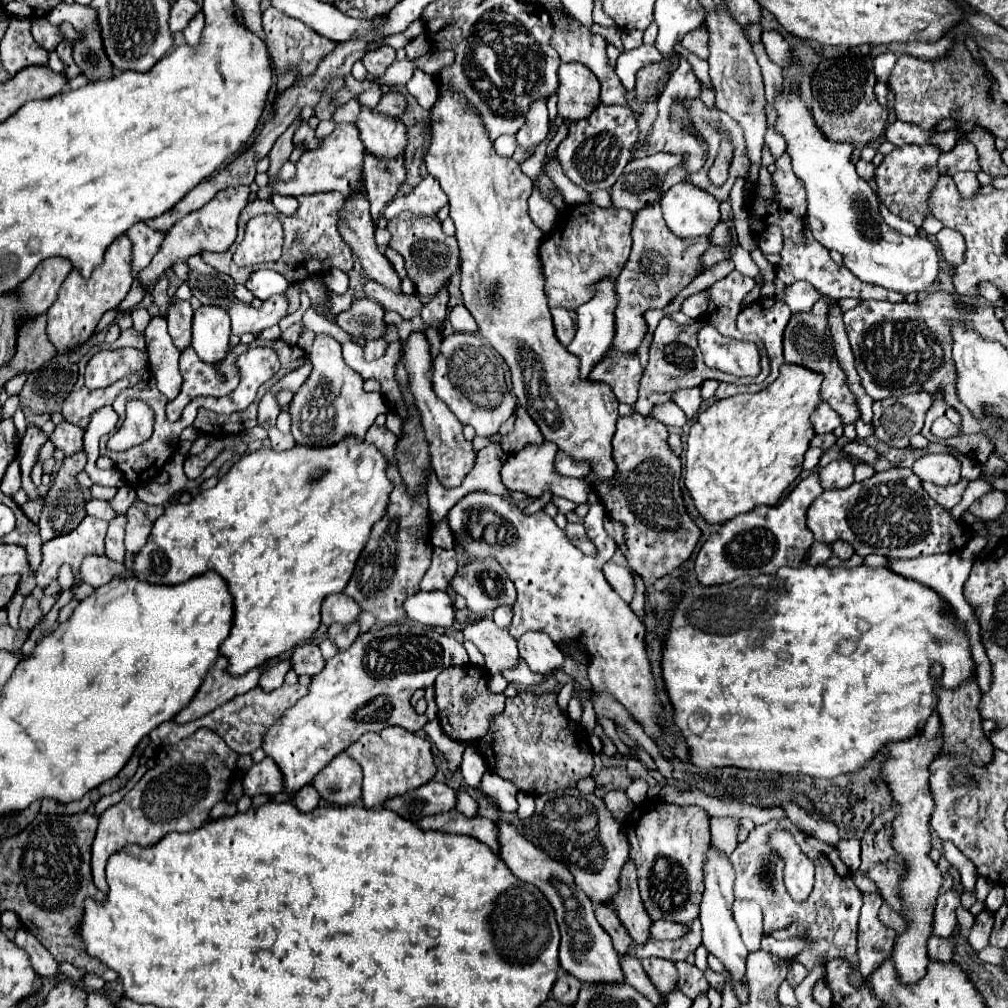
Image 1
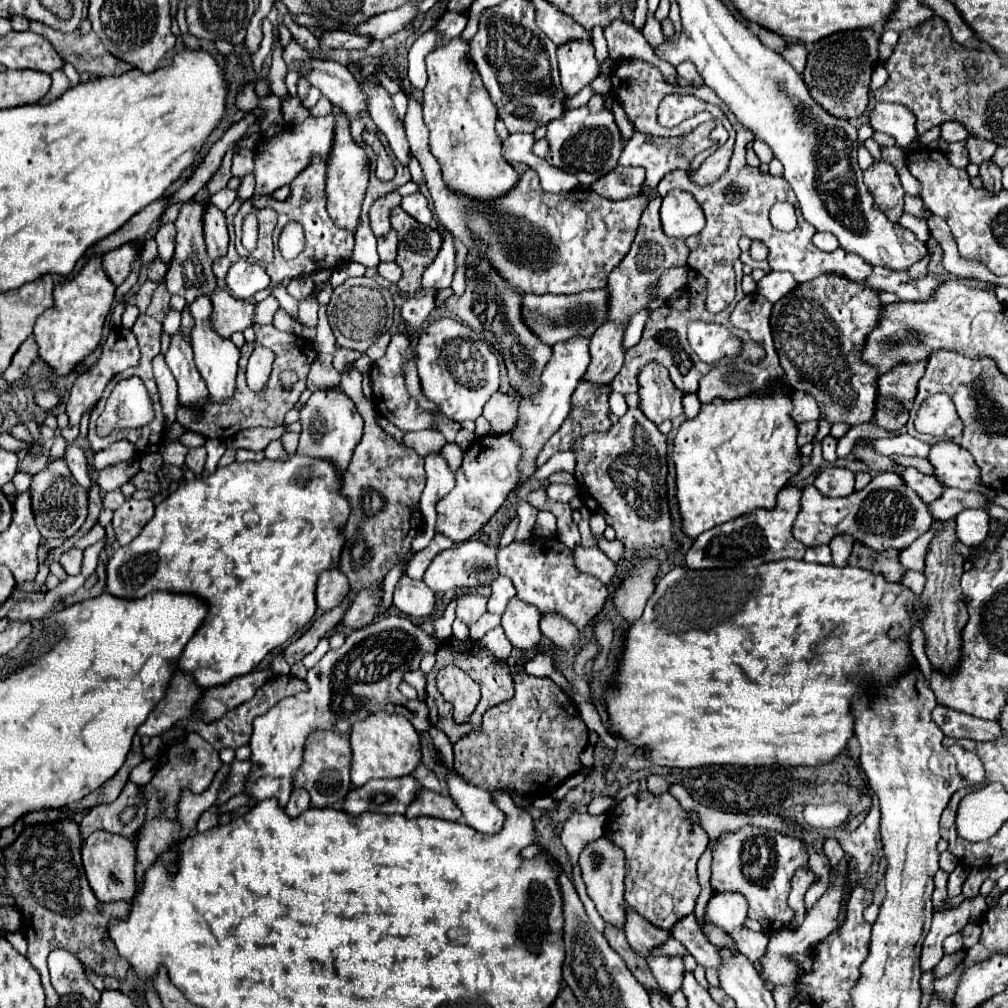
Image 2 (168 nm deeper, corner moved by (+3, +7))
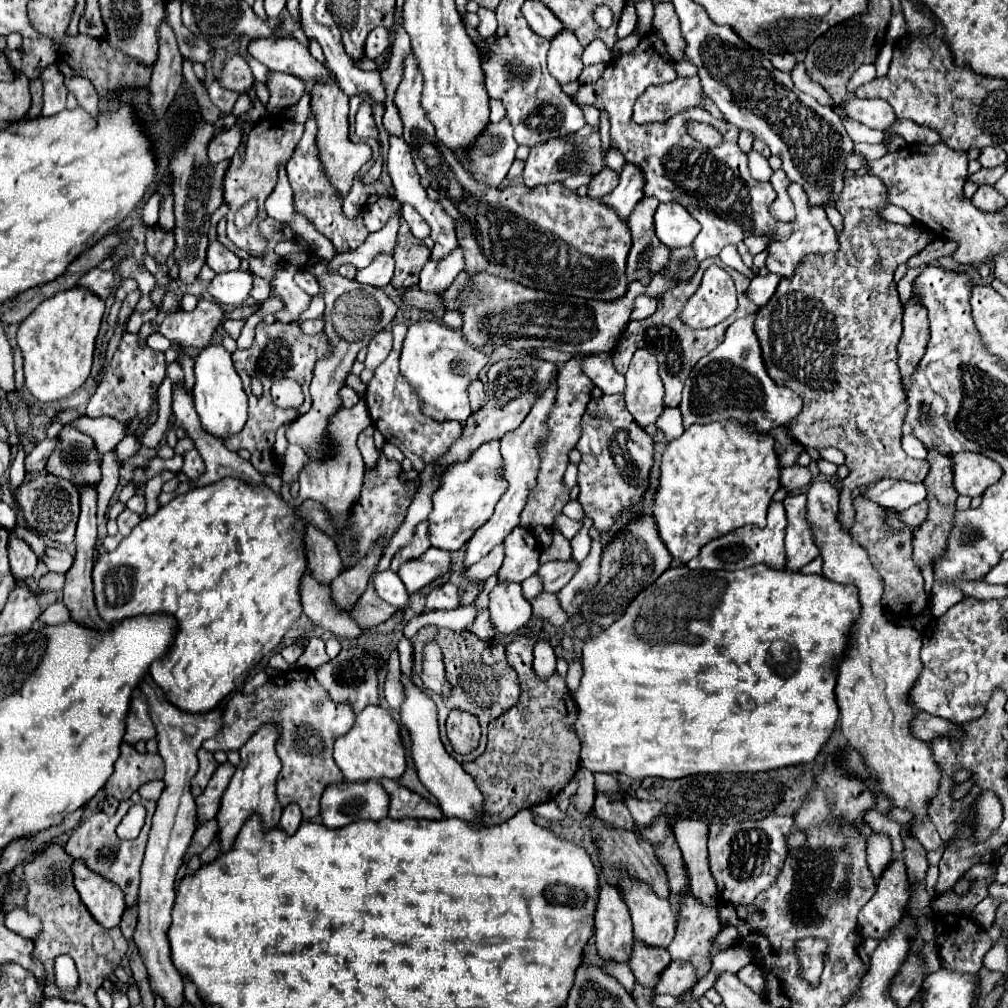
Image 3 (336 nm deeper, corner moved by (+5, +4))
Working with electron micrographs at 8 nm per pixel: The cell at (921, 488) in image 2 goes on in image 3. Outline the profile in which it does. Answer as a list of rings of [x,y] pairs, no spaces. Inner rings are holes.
[[[882,479],[874,483],[866,491],[866,495],[886,509],[904,511],[926,497],[926,487],[924,483],[910,483],[902,479]]]

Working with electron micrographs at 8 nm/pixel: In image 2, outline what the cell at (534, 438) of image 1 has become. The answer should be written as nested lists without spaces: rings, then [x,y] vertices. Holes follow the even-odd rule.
[[[494,392],[482,410],[482,416],[492,422],[490,434],[506,434],[516,426],[518,418],[518,398],[514,394]]]

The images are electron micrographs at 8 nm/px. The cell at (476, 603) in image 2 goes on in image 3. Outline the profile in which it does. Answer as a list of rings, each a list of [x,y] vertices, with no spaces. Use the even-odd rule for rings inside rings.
[[[452,583],[436,587],[428,597],[426,597],[426,607],[428,611],[438,611],[438,609],[456,609],[460,605],[460,595],[458,589]]]

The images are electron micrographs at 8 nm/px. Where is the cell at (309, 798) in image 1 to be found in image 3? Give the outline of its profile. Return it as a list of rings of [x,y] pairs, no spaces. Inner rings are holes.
[[[296,803],[286,805],[286,807],[284,807],[284,811],[282,811],[282,819],[280,819],[278,827],[280,827],[280,829],[284,829],[288,835],[292,835],[292,833],[296,833],[296,829],[300,827],[300,823],[302,823],[300,807],[298,807]]]

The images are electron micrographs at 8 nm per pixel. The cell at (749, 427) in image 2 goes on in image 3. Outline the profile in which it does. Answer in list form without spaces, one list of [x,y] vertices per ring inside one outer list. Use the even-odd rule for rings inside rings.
[[[724,419],[722,427],[690,425],[662,453],[660,489],[654,499],[658,533],[670,555],[688,563],[702,545],[720,535],[748,523],[764,527],[768,505],[780,487],[780,469],[774,437],[756,431],[752,423]]]

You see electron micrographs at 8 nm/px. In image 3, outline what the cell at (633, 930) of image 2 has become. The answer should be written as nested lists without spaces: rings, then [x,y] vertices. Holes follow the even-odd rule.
[[[634,939],[634,949],[630,957],[630,967],[638,983],[644,987],[654,987],[658,973],[670,963],[670,953],[660,947],[650,947],[638,939]]]

